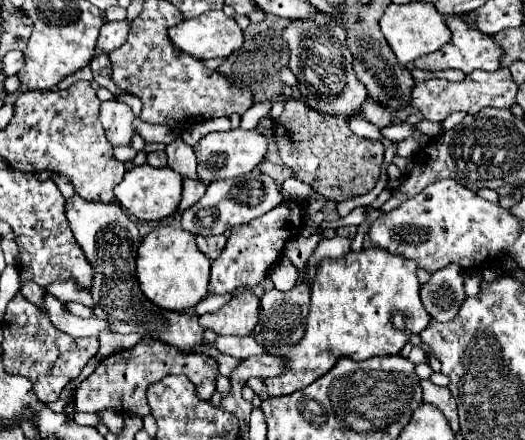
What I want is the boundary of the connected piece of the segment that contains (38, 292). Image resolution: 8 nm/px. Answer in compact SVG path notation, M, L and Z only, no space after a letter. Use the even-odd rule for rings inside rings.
M25 281L21 285L21 293L25 295L25 299L29 299L33 305L37 305L43 313L45 313L45 307L43 307L43 299L47 295L47 291L43 287L39 287L35 281Z

